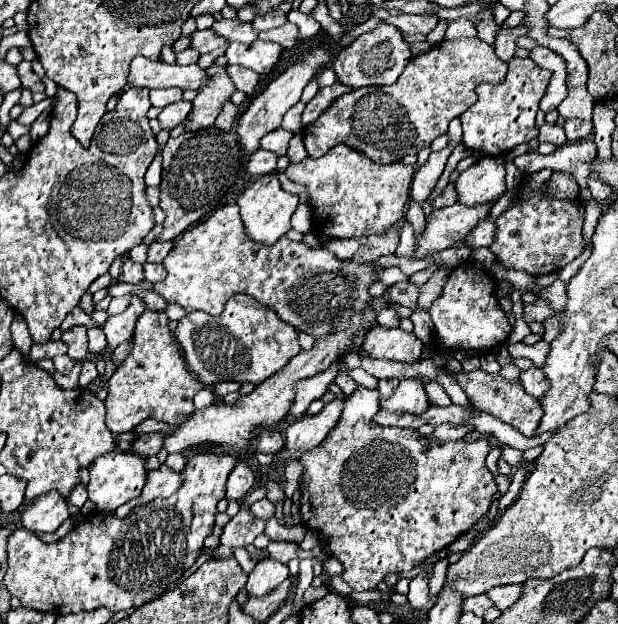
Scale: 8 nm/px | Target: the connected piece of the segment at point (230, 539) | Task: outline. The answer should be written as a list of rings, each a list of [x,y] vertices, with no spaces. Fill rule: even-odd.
[[[241,505],[239,513],[225,525],[221,535],[221,545],[213,551],[219,559],[233,557],[235,547],[247,547],[255,541],[257,535],[263,533],[263,521],[255,519],[255,515],[249,511],[249,505]]]

